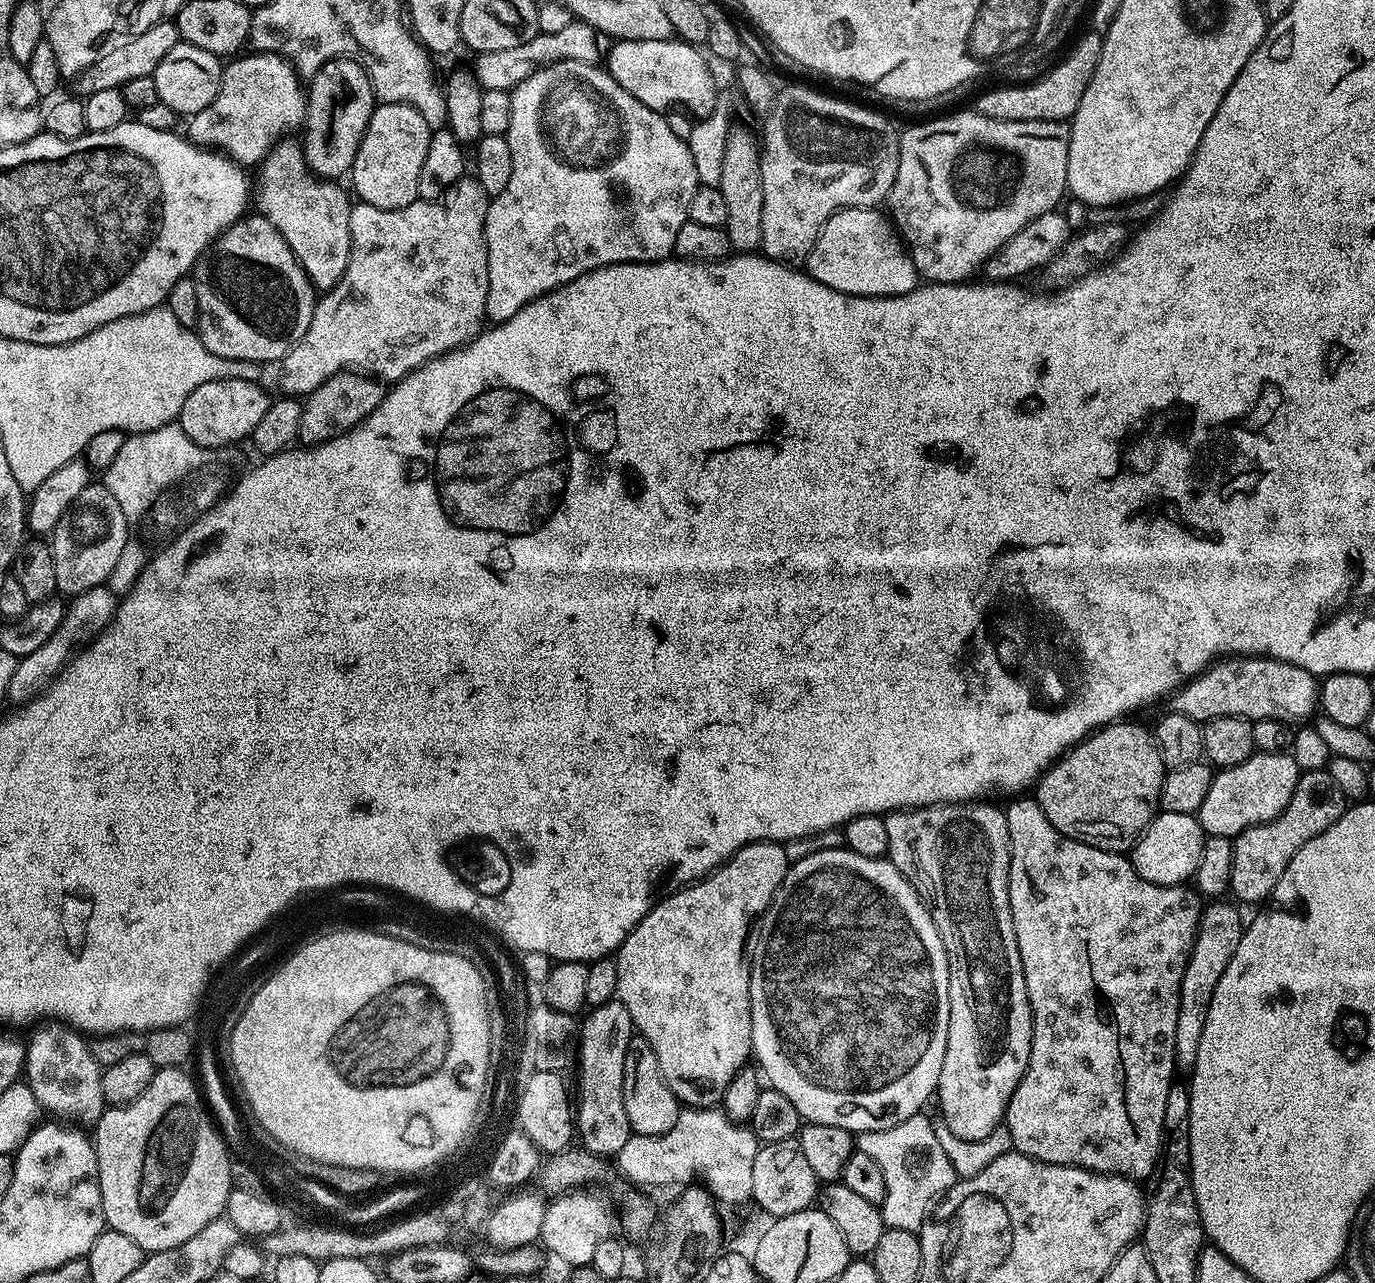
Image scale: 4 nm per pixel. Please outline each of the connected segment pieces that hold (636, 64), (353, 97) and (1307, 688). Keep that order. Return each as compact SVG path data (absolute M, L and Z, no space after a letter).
M679 38L654 42L618 40L611 46L613 48L609 52L607 49L606 52L606 71L614 78L614 82L618 82L618 86L622 86L622 90L634 94L634 98L638 98L642 106L650 106L656 112L667 113L671 104L681 104L682 107L689 108L696 118L703 118L717 111L716 80L712 77L707 62L704 61L705 53L699 47L686 44Z
M341 58L335 61L336 84L316 84L307 89L308 133L302 139L304 162L310 173L320 178L347 177L358 154L362 134L372 117L374 93L368 73L357 60Z
M1229 656L1217 659L1208 665L1199 676L1191 677L1180 685L1170 696L1171 711L1180 712L1186 718L1197 722L1207 722L1216 716L1240 716L1244 720L1274 718L1285 722L1304 722L1312 711L1318 708L1318 680L1306 670L1290 662L1273 660L1270 656Z

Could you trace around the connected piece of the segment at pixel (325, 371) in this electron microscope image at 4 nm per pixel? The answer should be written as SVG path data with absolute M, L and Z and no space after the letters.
M465 178L454 182L450 190L438 200L422 200L417 198L410 206L402 206L398 210L382 210L363 202L353 203L350 214L350 262L342 274L340 281L332 288L327 289L317 299L316 309L310 318L310 326L306 326L306 334L294 347L279 361L280 388L285 397L303 398L325 384L330 378L340 372L356 372L359 376L369 376L380 382L395 382L409 376L415 368L421 368L428 360L435 360L456 348L463 348L480 335L486 324L484 311L486 310L486 290L488 289L488 259L486 258L486 210L490 197L486 190L474 178Z

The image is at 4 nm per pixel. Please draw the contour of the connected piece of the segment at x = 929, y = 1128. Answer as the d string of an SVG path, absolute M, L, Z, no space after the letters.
M911 1116L906 1122L898 1122L898 1126L890 1126L890 1130L855 1133L855 1151L874 1158L886 1181L886 1198L882 1205L885 1228L919 1233L929 1212L958 1183L954 1166L950 1166L950 1158L946 1158L946 1152L938 1143L933 1121L928 1121L926 1116Z

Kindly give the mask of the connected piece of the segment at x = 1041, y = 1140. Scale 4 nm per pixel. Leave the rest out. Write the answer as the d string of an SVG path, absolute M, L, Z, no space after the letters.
M1035 799L1012 800L1008 808L1003 809L1004 817L1008 823L1008 837L1010 838L1010 870L1008 871L1008 893L1010 894L1010 910L1014 918L1014 934L1018 942L1018 954L1022 958L1022 974L1026 978L1026 994L1030 1002L1032 1011L1032 1041L1030 1042L1030 1062L1028 1063L1028 1073L1018 1082L1014 1094L1008 1103L1008 1111L1004 1114L1004 1124L1008 1129L1012 1139L1012 1147L1024 1156L1029 1156L1032 1160L1041 1160L1044 1164L1070 1164L1074 1168L1085 1168L1087 1172L1101 1172L1106 1176L1124 1176L1127 1180L1137 1182L1147 1181L1151 1176L1157 1158L1160 1157L1160 1139L1164 1133L1164 1115L1166 1114L1166 1094L1170 1094L1170 1086L1174 1082L1172 1072L1177 1071L1176 1051L1174 1050L1174 1030L1178 1030L1178 1002L1180 1001L1180 987L1182 986L1182 974L1186 970L1186 962L1192 953L1192 947L1196 941L1196 931L1200 925L1200 913L1202 911L1202 900L1195 887L1184 884L1171 884L1162 886L1154 882L1146 882L1134 870L1131 859L1127 855L1118 852L1107 852L1098 850L1089 844L1078 842L1050 826L1046 814L1036 804Z

